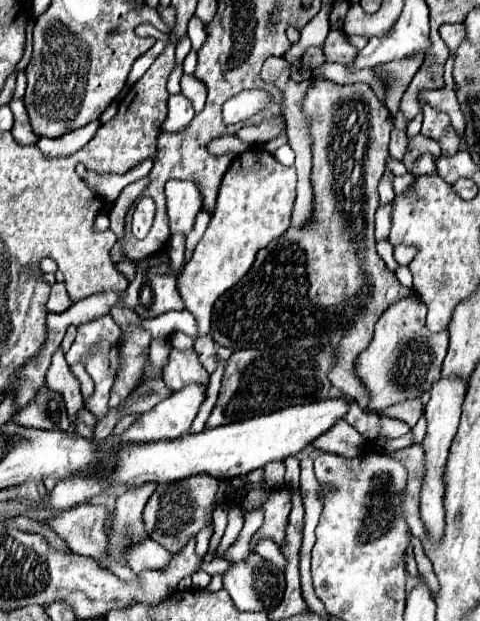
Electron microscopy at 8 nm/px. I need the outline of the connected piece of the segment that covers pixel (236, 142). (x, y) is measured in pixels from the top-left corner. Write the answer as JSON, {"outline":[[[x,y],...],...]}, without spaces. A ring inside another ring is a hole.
{"outline":[[[226,135],[213,140],[208,145],[208,149],[210,153],[215,156],[223,155],[228,151],[233,151],[236,155],[239,155],[247,150],[250,150],[251,146],[242,142],[235,136]]]}

